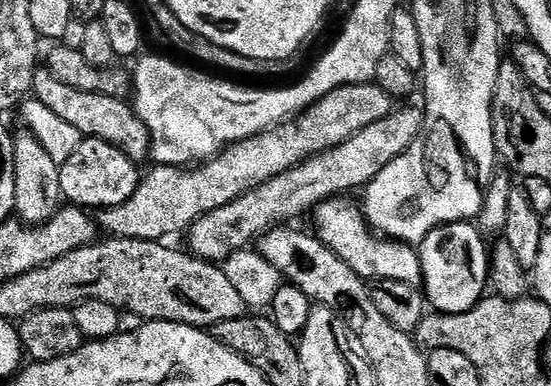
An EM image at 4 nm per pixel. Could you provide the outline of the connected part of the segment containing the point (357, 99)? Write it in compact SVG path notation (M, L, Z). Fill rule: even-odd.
M361 83L359 85L343 85L327 93L325 97L318 98L315 103L304 110L303 113L279 124L275 129L268 129L265 133L255 133L253 137L246 137L241 141L235 141L232 145L225 145L215 156L209 157L203 163L197 164L195 167L181 167L179 165L156 165L152 167L149 173L145 172L140 179L140 186L137 189L131 190L128 196L121 200L120 204L110 207L109 209L99 210L98 213L98 225L101 230L104 229L105 234L111 235L116 239L134 239L135 241L160 241L161 239L168 239L171 233L187 230L188 226L197 221L203 213L209 213L214 211L218 207L222 207L228 201L233 201L235 197L241 197L246 191L250 191L254 187L258 187L262 183L266 183L270 179L274 179L274 175L282 175L287 169L292 169L295 165L300 164L301 161L307 161L309 157L315 157L318 153L324 153L327 149L333 149L335 145L341 145L350 135L361 130L362 127L369 126L370 123L374 123L378 119L382 119L386 114L391 113L394 108L394 98L390 96L386 91L382 91L382 87L378 87L374 83Z

